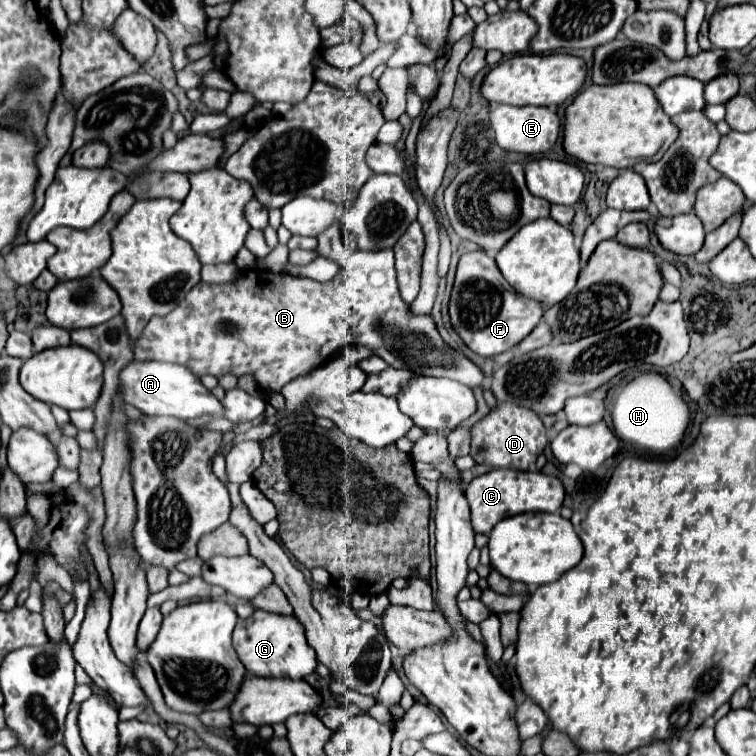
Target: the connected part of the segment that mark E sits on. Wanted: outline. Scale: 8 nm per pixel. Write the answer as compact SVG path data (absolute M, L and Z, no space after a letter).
M496 105L492 109L492 127L496 131L496 143L506 151L536 155L550 151L560 137L560 117L548 107L514 107L514 105Z

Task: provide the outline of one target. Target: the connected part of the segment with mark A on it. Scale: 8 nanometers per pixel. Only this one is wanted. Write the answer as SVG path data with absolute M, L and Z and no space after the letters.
M128 363L120 373L122 397L126 403L138 407L144 415L168 415L178 419L196 419L196 417L224 417L224 405L200 383L200 379L182 365L170 363Z

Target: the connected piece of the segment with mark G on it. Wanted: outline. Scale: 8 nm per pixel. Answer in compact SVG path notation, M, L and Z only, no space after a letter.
M256 609L248 619L238 621L232 639L240 661L244 663L248 673L256 677L304 679L306 675L314 673L318 665L316 651L310 647L306 631L294 615L276 615Z

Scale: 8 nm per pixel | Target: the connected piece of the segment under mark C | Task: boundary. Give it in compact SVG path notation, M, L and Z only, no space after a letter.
M492 469L476 477L466 487L466 499L472 511L472 527L476 533L488 535L492 527L504 517L520 515L526 511L558 513L564 501L564 485L558 477L542 471L516 471L516 469Z

